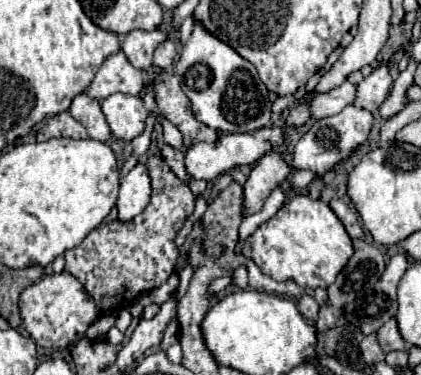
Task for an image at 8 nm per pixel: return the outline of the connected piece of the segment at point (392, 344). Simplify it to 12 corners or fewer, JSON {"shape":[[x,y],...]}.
{"shape":[[396,318],[378,332],[378,344],[388,354],[405,350]]}

